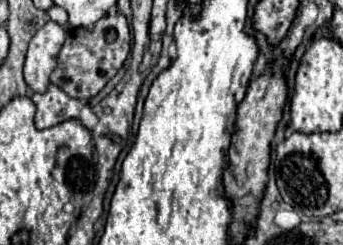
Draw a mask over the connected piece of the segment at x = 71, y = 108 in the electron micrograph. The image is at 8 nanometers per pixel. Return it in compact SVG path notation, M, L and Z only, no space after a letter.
M49 85L49 89L43 95L33 93L31 101L37 107L35 127L39 131L49 129L53 125L59 125L63 121L75 119L81 111L81 101L67 97L59 87L53 87L53 85Z

